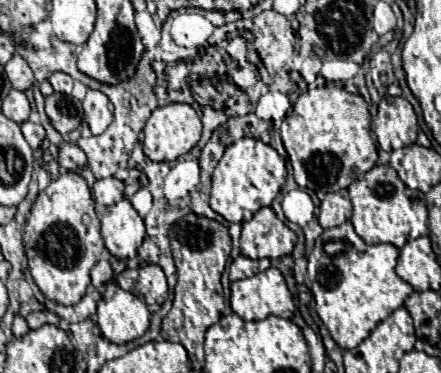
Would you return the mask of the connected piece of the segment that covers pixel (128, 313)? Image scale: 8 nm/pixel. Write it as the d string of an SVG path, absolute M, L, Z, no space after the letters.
M112 282L98 302L98 324L106 340L126 344L148 330L150 312L140 298Z

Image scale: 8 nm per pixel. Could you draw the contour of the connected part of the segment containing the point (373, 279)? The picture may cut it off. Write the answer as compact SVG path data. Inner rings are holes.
M350 222L324 230L318 238L312 254L308 256L310 290L316 300L316 312L338 346L356 348L364 338L368 338L378 322L388 318L414 292L412 286L394 270L398 254L400 250L392 244L366 244ZM334 240L342 242L344 250L330 256L324 252L324 244Z

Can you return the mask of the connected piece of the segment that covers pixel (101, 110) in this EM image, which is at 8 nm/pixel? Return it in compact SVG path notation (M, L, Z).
M88 90L86 98L84 98L84 120L90 126L94 136L102 134L110 126L110 122L112 122L110 102L102 92Z

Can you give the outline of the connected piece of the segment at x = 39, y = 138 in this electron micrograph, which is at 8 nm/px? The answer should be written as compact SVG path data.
M30 120L22 124L22 132L24 132L24 138L26 138L26 142L30 144L32 150L40 148L42 142L44 142L44 138L46 138L42 124L34 124L34 122L30 122Z

